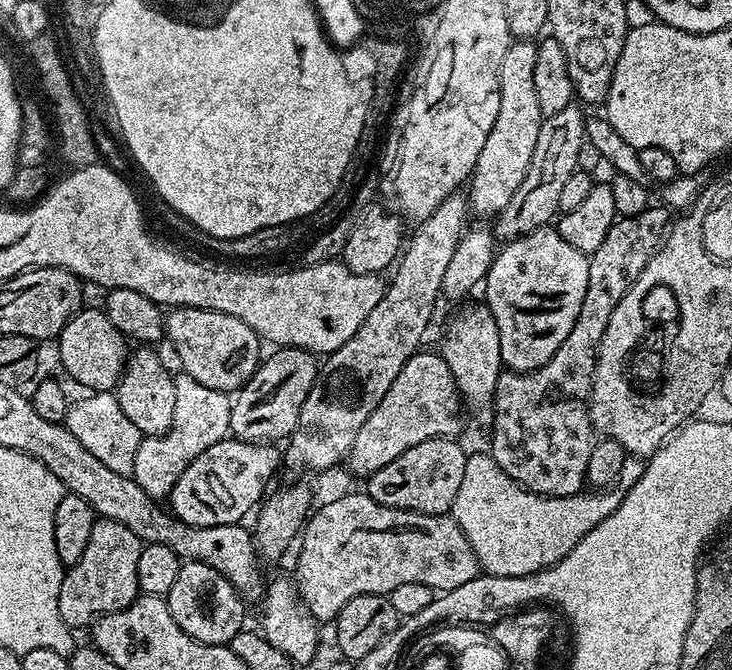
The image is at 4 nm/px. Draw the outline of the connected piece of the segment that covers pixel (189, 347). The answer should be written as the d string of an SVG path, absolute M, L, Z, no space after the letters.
M174 308L165 315L164 330L167 343L172 343L180 359L183 375L210 386L210 390L222 390L235 394L244 387L260 365L262 341L246 322L230 314L201 308Z

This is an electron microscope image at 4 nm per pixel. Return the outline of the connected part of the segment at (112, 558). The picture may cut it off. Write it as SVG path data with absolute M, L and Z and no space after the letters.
M96 519L94 530L90 530L90 539L86 542L86 550L82 550L82 558L70 565L62 578L58 594L58 614L62 622L73 630L87 629L98 616L126 610L126 606L141 595L138 586L138 554L141 547L142 542L134 530L122 526L122 522Z

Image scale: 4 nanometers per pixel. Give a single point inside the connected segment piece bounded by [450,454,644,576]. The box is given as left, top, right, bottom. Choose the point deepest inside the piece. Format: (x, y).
(513, 532)

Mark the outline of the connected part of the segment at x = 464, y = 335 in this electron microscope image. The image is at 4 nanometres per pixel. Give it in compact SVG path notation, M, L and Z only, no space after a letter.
M482 302L461 305L461 308L449 322L440 353L443 360L454 374L455 384L458 386L461 403L472 419L489 427L493 418L494 386L504 367L501 362L501 343L498 335L498 324L490 314L488 306Z

